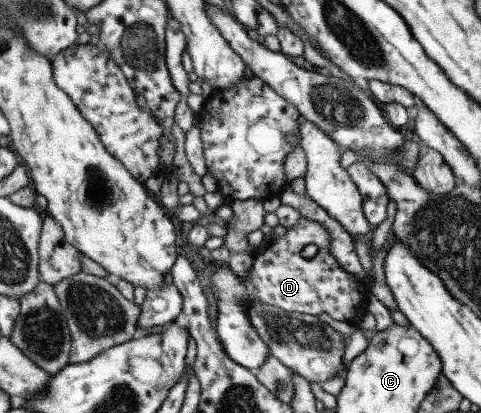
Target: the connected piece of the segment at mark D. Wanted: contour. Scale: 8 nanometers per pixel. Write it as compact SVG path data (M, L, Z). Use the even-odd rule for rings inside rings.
M303 216L296 226L287 230L284 236L275 238L272 246L259 246L261 253L254 255L247 279L237 276L226 264L219 264L210 276L210 288L218 301L217 332L233 361L249 370L261 368L271 354L269 345L249 317L250 307L254 303L266 303L291 313L315 316L325 313L333 320L355 324L360 324L361 318L369 314L371 288L337 261L332 253L329 230L323 224ZM309 244L316 245L318 249L313 258L306 259L301 252Z

